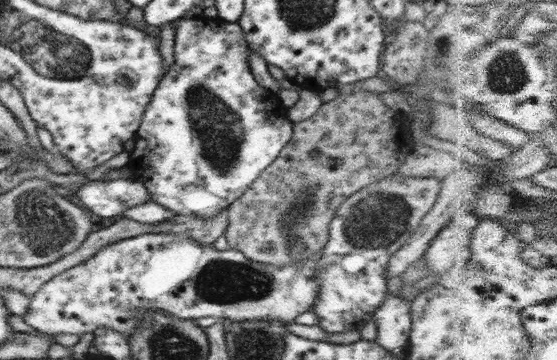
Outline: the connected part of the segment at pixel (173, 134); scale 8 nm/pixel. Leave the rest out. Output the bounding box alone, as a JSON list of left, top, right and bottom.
[127,17,293,218]

